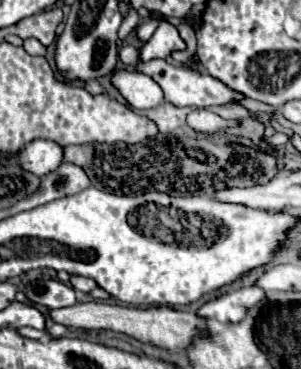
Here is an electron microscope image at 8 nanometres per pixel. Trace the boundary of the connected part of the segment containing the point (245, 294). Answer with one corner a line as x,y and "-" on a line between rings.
258,286
238,288
230,294
224,294
216,300
206,302
198,310
198,314
208,320
218,320
218,322
240,322
246,316
246,312
264,298
266,298
266,294

